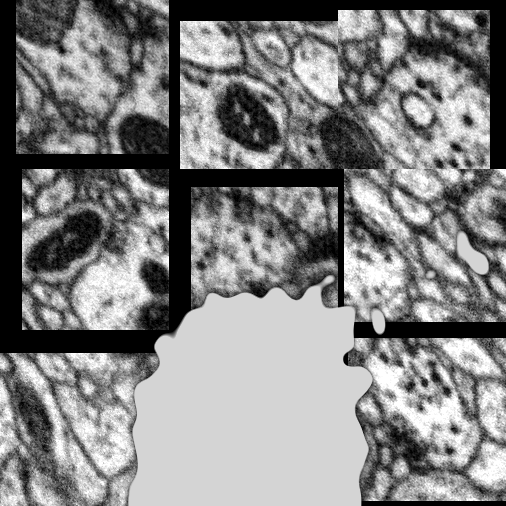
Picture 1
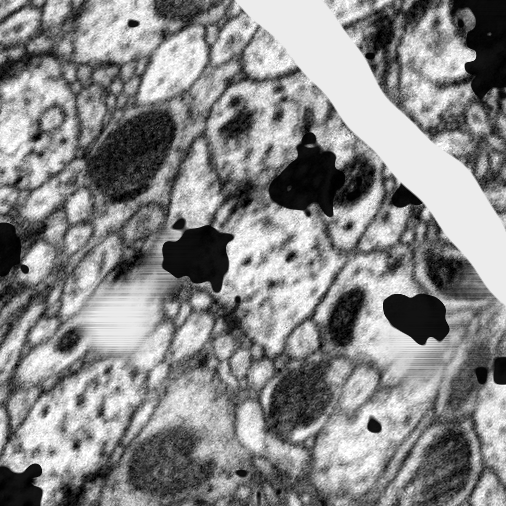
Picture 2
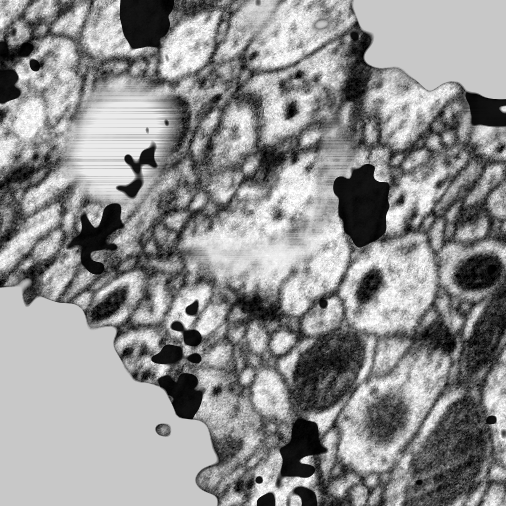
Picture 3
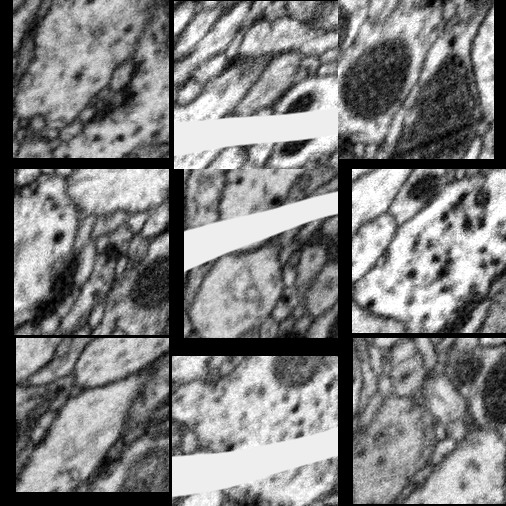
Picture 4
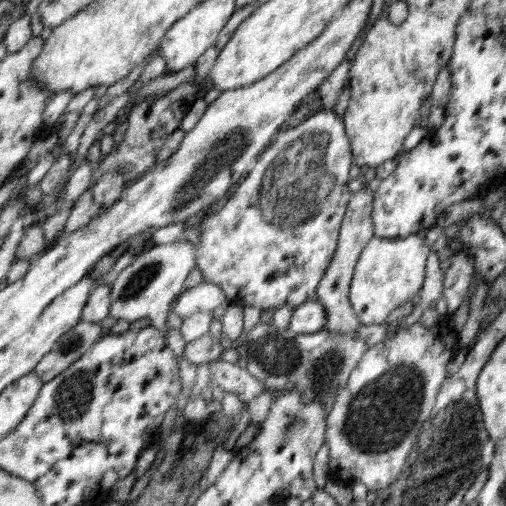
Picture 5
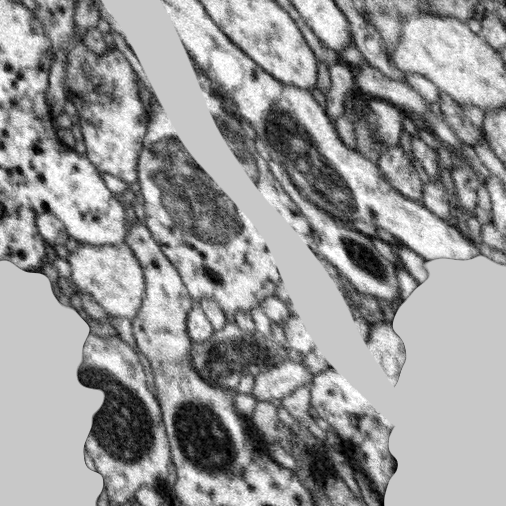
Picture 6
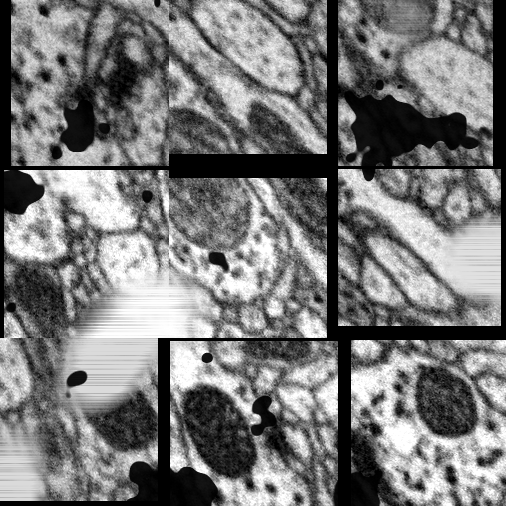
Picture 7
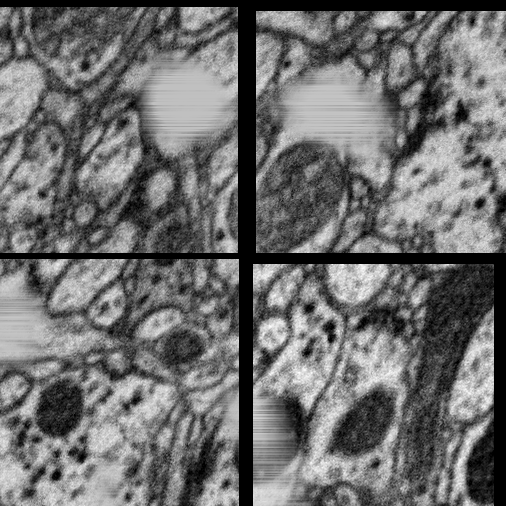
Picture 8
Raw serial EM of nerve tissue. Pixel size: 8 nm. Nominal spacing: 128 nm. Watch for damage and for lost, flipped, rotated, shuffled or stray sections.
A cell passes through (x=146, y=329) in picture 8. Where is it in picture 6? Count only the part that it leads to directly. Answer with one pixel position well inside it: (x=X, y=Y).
(x=300, y=336)

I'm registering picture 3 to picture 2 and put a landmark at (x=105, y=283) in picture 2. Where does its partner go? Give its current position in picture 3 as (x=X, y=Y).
(x=126, y=263)

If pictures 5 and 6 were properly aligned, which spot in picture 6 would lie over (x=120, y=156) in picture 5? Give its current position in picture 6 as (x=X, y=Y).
(x=393, y=150)

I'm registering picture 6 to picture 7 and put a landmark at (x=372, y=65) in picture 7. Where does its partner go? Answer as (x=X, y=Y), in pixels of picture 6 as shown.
(x=398, y=60)

